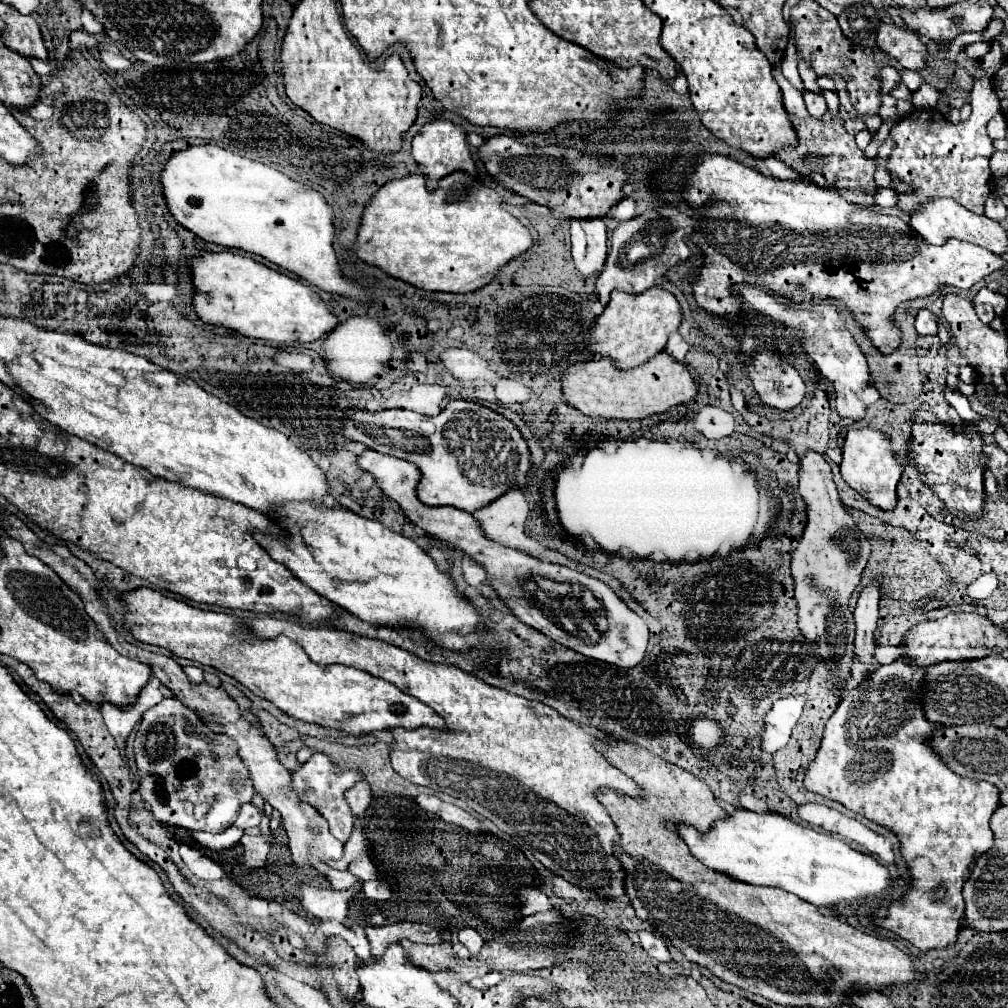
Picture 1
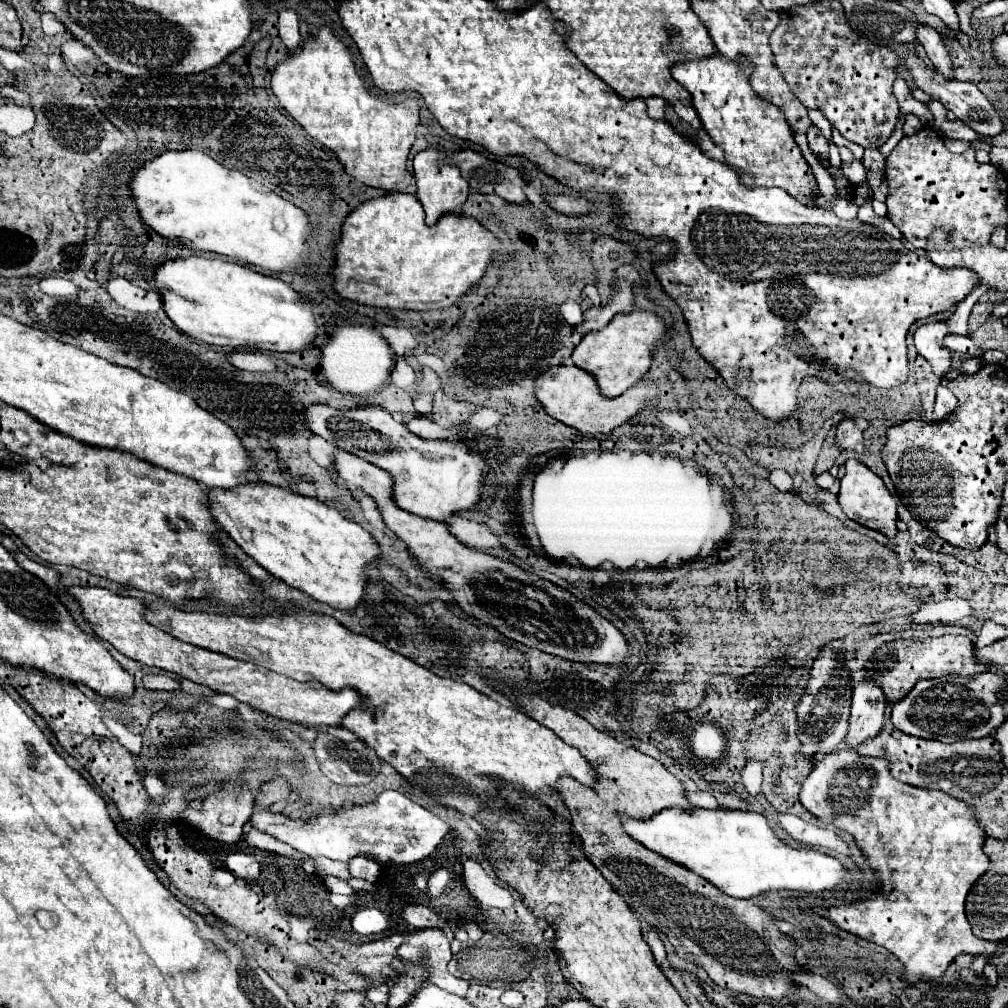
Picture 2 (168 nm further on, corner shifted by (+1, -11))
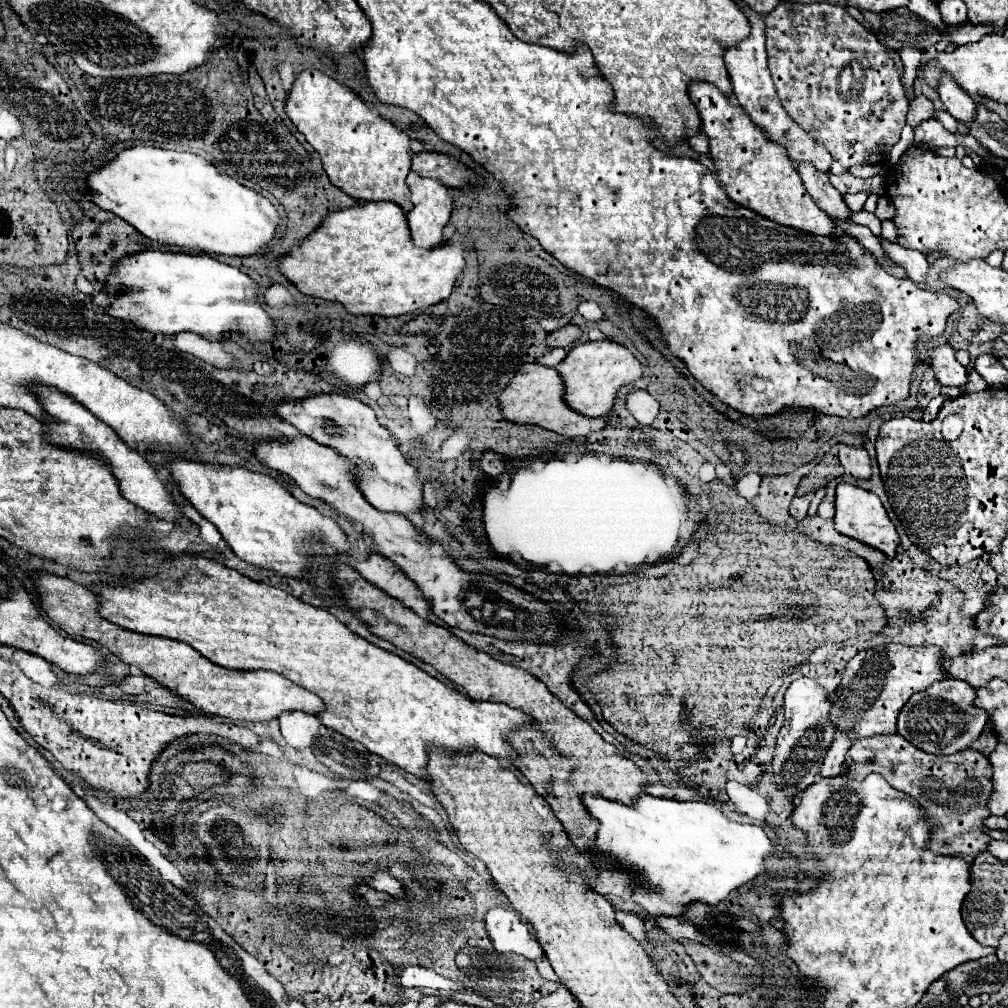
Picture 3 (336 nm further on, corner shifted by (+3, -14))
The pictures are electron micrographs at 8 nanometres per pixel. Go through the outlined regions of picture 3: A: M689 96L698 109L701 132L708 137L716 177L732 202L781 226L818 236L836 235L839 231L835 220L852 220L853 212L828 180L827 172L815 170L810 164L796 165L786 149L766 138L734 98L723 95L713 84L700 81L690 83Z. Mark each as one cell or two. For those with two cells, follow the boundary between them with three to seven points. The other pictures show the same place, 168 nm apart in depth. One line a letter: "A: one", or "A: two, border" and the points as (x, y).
A: two, border (797, 165), (796, 171), (805, 190), (833, 221)

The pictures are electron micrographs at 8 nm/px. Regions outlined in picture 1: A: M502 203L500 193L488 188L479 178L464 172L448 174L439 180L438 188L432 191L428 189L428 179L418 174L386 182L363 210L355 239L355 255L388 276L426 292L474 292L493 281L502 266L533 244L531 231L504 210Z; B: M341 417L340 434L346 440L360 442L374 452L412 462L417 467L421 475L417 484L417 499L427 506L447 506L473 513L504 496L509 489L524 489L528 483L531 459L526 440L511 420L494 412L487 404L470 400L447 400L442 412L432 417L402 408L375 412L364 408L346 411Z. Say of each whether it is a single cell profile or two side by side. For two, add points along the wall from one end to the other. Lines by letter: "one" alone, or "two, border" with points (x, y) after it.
A: one
B: one

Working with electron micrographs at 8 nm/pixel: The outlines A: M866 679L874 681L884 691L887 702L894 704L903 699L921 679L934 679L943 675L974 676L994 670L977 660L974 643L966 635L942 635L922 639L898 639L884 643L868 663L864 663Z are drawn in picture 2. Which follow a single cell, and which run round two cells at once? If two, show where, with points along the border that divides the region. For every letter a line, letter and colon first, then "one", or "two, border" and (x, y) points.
A: one

